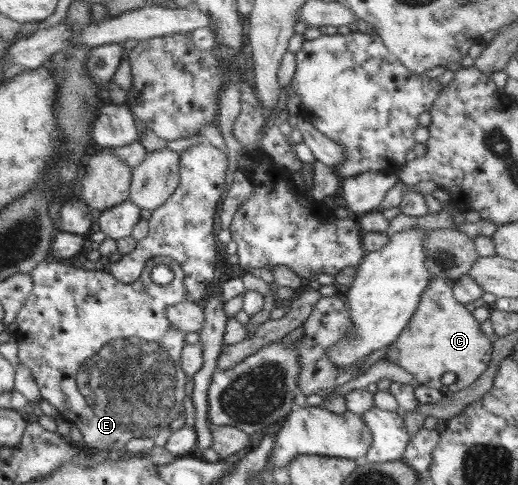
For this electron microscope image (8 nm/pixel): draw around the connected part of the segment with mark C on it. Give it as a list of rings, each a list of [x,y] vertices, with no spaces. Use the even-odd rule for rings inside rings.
[[[432,277],[429,280],[413,316],[384,356],[387,362],[411,373],[420,385],[438,389],[445,394],[475,383],[491,362],[494,339],[483,333],[473,314],[455,299],[453,284],[454,280],[447,277]],[[445,373],[455,373],[453,384],[442,383],[441,378]]]

